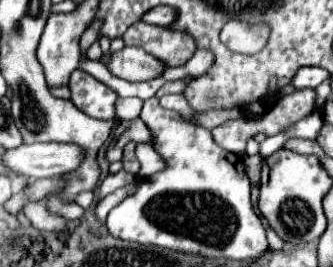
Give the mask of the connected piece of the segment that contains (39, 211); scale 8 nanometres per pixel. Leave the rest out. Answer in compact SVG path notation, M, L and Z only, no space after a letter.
M46 199L36 201L36 203L26 203L24 213L26 213L26 217L32 221L32 225L34 225L36 229L56 231L56 229L64 229L64 225L66 225L66 219L62 219L62 217L58 217L58 215L52 215L52 213L46 209Z

